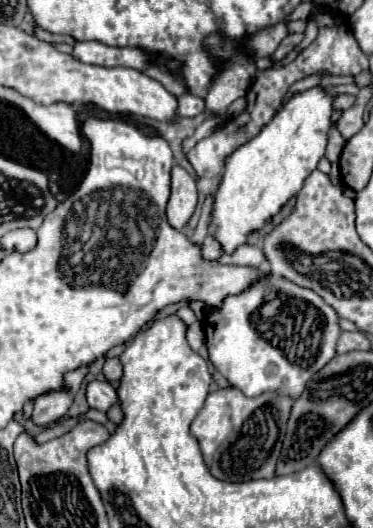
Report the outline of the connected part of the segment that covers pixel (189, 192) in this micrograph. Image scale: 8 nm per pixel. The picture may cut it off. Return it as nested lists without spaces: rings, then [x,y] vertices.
[[[174,166],[172,168],[172,194],[166,206],[166,218],[168,224],[176,230],[182,230],[190,216],[194,214],[198,200],[196,192],[196,180],[182,168]]]

